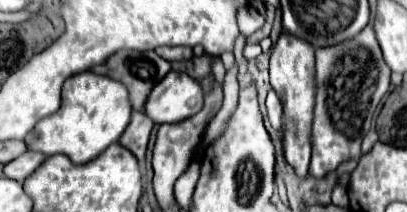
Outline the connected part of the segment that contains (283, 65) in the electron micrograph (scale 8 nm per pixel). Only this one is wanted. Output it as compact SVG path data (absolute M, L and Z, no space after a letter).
M281 34L271 52L271 88L283 104L283 150L293 168L307 168L311 158L311 126L317 96L315 48L289 34Z

